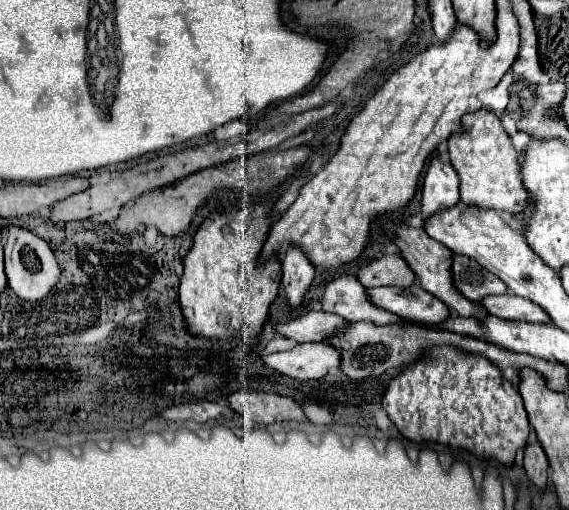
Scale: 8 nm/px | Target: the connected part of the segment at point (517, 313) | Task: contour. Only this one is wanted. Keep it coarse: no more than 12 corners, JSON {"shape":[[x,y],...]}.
{"shape":[[490,295],[480,301],[500,319],[552,323],[536,303],[518,295]]}

